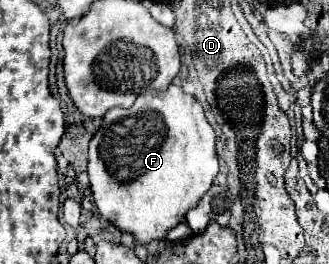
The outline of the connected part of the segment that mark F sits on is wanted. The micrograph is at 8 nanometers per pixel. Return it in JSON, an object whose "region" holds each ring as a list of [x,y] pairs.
{"region":[[[170,85],[160,93],[142,93],[130,109],[110,109],[102,119],[102,127],[94,133],[88,149],[88,175],[98,213],[108,217],[118,231],[130,233],[140,245],[164,239],[166,233],[182,221],[188,209],[192,209],[210,189],[216,173],[218,159],[214,129],[208,123],[200,103],[192,95],[186,95],[178,85]]]}

